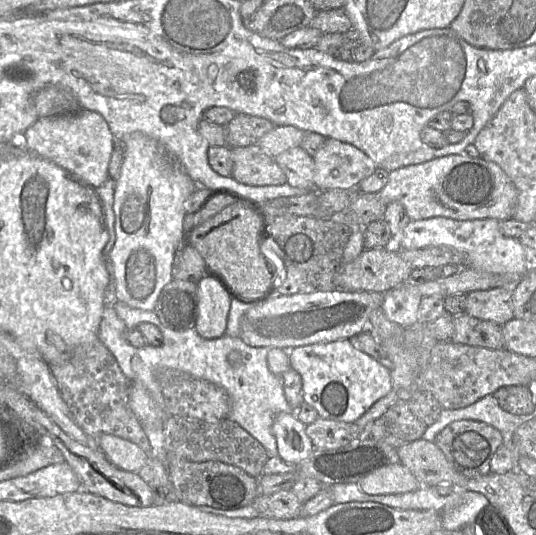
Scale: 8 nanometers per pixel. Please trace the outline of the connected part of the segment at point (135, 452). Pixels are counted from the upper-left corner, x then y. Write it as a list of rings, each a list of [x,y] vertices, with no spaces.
[[[101,434],[98,444],[105,456],[117,467],[138,472],[149,463],[148,455],[135,443],[112,434]]]

